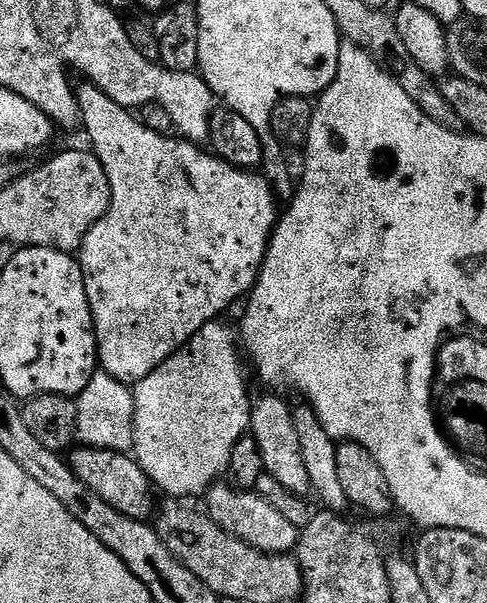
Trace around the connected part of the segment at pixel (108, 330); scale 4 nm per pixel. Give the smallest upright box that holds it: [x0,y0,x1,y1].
[76,82,279,386]

